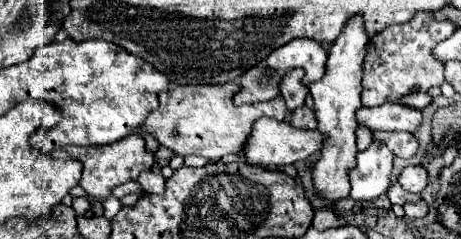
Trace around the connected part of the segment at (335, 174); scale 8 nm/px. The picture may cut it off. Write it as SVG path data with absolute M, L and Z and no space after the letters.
M354 17L346 23L342 35L332 43L328 63L326 63L326 75L310 85L310 93L314 97L314 111L318 117L318 131L324 135L320 159L314 165L312 171L312 183L318 193L318 197L336 203L340 199L346 199L350 195L350 179L348 171L354 169L356 159L356 111L362 105L360 103L360 79L362 79L362 63L366 57L366 31L360 17Z

